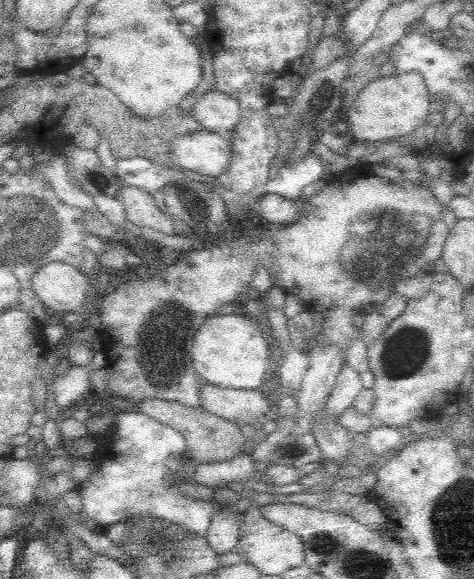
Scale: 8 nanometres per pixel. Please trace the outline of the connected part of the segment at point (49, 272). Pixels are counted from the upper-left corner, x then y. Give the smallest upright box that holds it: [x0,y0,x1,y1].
[31,261,88,313]

